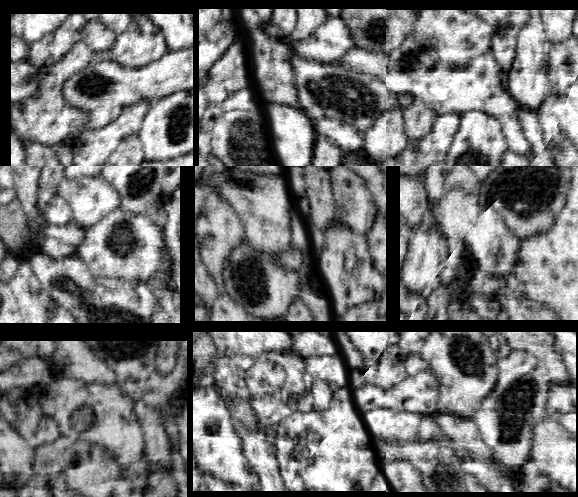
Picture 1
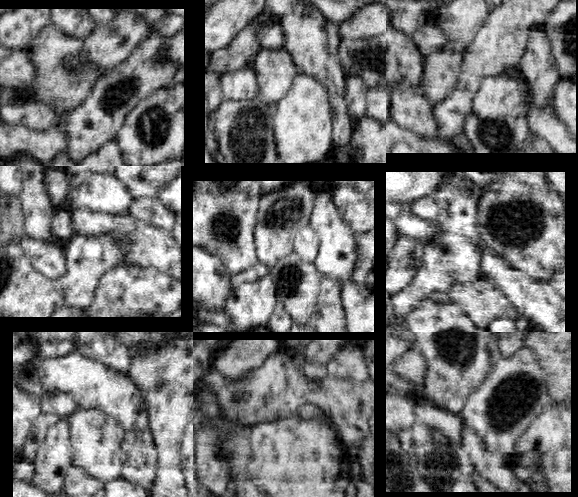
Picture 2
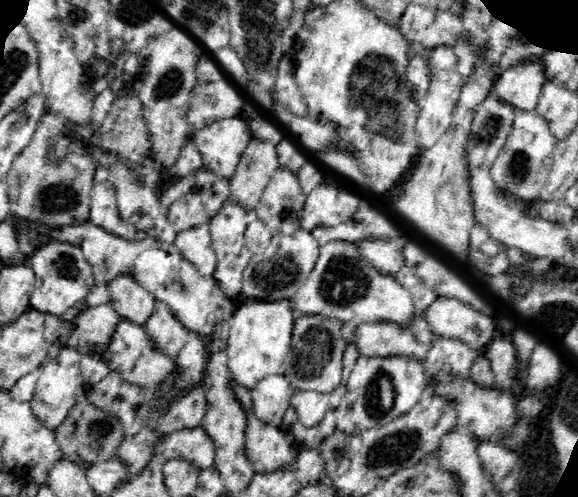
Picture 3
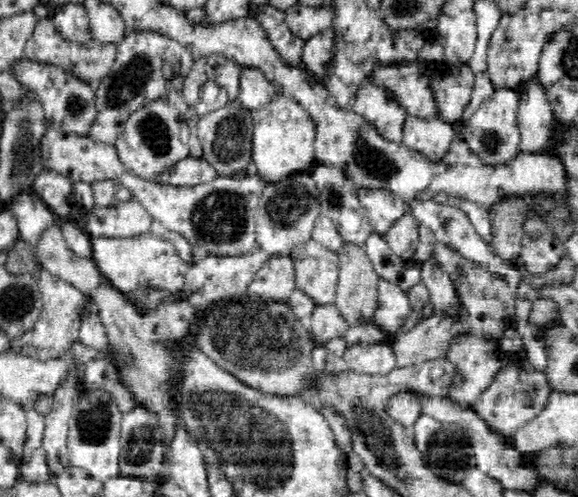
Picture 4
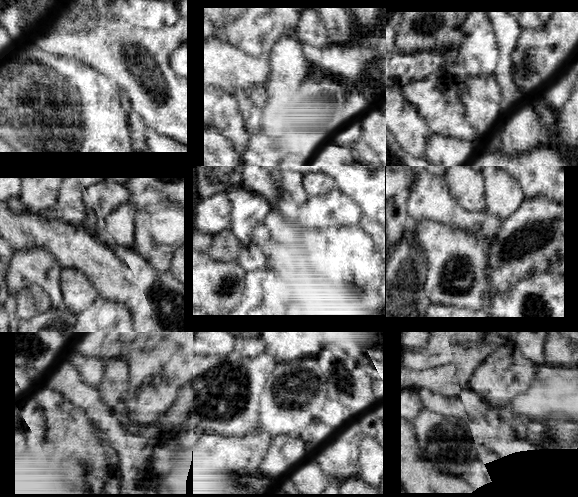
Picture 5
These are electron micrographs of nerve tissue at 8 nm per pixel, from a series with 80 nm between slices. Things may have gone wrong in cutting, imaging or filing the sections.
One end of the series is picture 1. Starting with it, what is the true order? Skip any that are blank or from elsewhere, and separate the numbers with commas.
1, 2, 3, 4, 5

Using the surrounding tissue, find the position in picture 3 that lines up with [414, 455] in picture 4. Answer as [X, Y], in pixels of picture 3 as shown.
[234, 23]

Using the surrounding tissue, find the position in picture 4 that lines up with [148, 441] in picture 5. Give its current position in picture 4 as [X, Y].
[545, 291]

